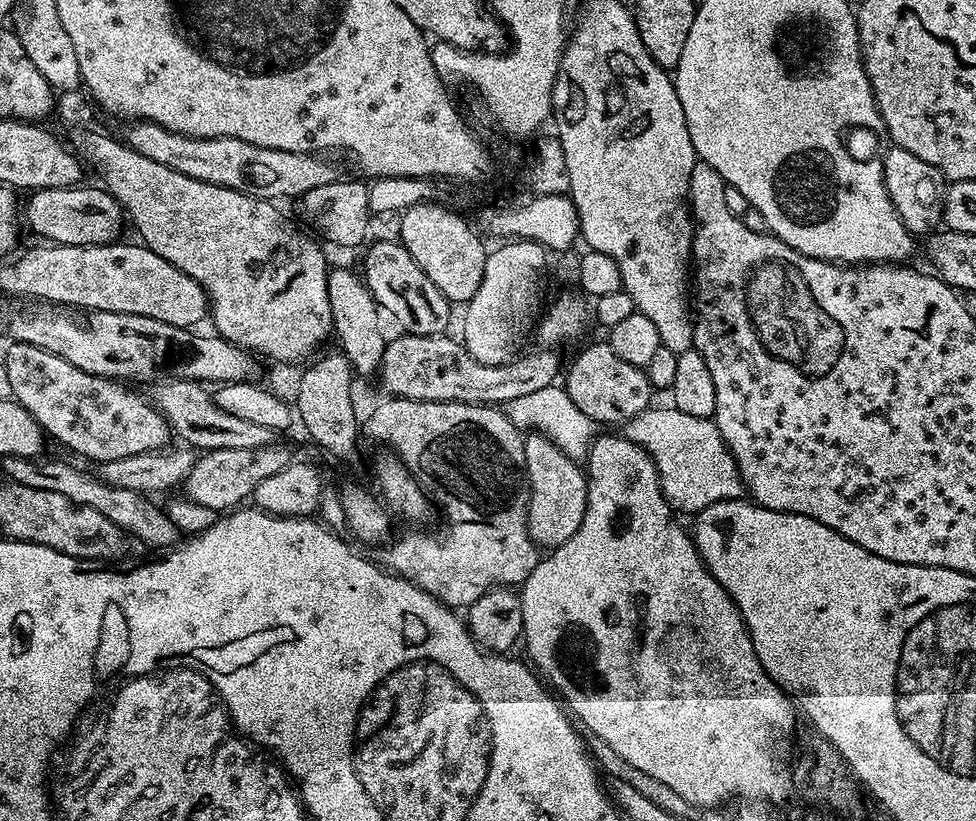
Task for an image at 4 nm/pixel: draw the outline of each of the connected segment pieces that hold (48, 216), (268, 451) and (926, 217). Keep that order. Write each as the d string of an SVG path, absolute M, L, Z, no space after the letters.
M73 186L70 188L37 188L31 193L28 205L23 205L22 216L40 236L45 236L45 241L53 244L110 244L121 239L120 231L126 226L126 213L119 201L103 187L84 188Z
M280 442L250 449L210 449L197 455L196 465L183 482L183 495L213 514L224 514L243 505L247 501L244 499L247 496L249 499L265 478L278 474L287 464L293 463L293 460L294 456Z
M892 146L883 153L884 185L890 194L890 202L908 227L913 237L924 238L941 227L944 218L944 194L946 191L946 177L930 162L922 162L910 150Z

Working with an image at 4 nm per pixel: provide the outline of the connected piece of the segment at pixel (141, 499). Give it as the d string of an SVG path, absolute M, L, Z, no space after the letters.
M5 456L4 472L9 481L22 486L34 486L42 490L54 490L62 494L70 502L75 504L85 504L110 518L129 537L137 536L144 544L149 544L152 548L164 548L168 550L177 543L178 529L176 523L168 517L167 511L163 507L155 508L151 504L149 497L142 492L134 490L122 490L118 486L103 484L95 475L90 476L80 468L75 468L72 464L67 464L64 460L44 460L45 458L33 458L27 460L21 456Z

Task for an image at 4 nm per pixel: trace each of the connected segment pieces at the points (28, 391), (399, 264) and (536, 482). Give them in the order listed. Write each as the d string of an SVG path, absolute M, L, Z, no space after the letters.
M12 342L7 346L9 348L2 360L2 366L10 381L11 397L39 422L41 429L51 439L56 438L78 455L101 464L141 453L161 451L171 443L172 429L167 419L147 397L144 399L132 392L128 389L131 387L125 383L78 370L65 359L30 343Z
M380 240L367 250L364 256L364 272L362 271L365 284L371 290L376 303L403 327L401 329L407 335L443 335L448 330L450 316L454 311L451 301L427 277L403 244L392 240Z
M545 435L524 436L524 457L528 471L528 532L532 541L544 550L565 544L582 526L588 505L588 477L577 461L562 454Z

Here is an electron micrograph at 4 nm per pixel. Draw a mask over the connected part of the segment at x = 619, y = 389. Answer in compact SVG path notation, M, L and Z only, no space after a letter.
M606 342L592 344L573 358L562 387L570 402L574 402L574 406L578 406L578 410L582 410L586 418L600 426L623 426L645 412L653 403L654 389L648 381L647 371L618 358L618 354L614 354L614 350Z

